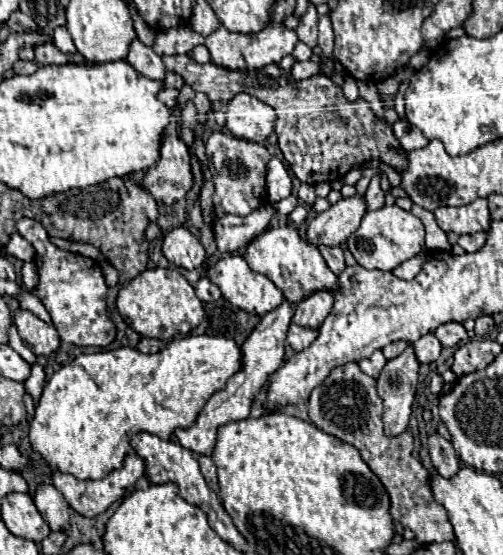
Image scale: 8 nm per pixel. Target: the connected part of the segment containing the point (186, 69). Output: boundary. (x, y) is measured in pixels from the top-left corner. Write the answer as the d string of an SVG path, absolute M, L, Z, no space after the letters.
M187 54L161 56L169 72L179 74L185 84L195 92L203 92L213 104L229 102L235 94L245 92L269 104L277 112L275 132L279 138L279 148L291 166L293 174L305 184L333 182L341 180L351 168L363 166L371 158L381 158L395 170L405 170L405 156L397 152L401 144L397 142L391 126L385 120L379 120L371 104L363 98L359 102L349 102L343 96L343 90L325 74L317 74L305 80L291 80L289 72L277 64L265 66L261 70L227 70L213 62L197 64Z

